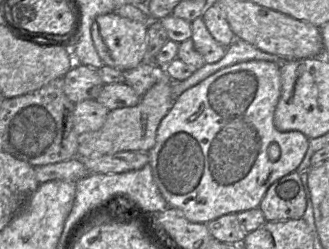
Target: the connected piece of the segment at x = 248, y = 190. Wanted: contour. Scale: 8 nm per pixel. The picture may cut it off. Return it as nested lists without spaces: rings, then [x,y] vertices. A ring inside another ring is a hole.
[[[253,60],[220,69],[199,84],[183,92],[161,121],[157,130],[156,144],[149,151],[153,178],[168,206],[180,210],[189,221],[207,224],[225,214],[258,208],[270,186],[279,179],[296,171],[303,161],[310,139],[298,131],[280,132],[274,125],[274,113],[281,95],[280,64],[279,62]],[[273,143],[278,144],[280,148],[280,157],[277,161],[271,161],[268,156],[268,148]]]

